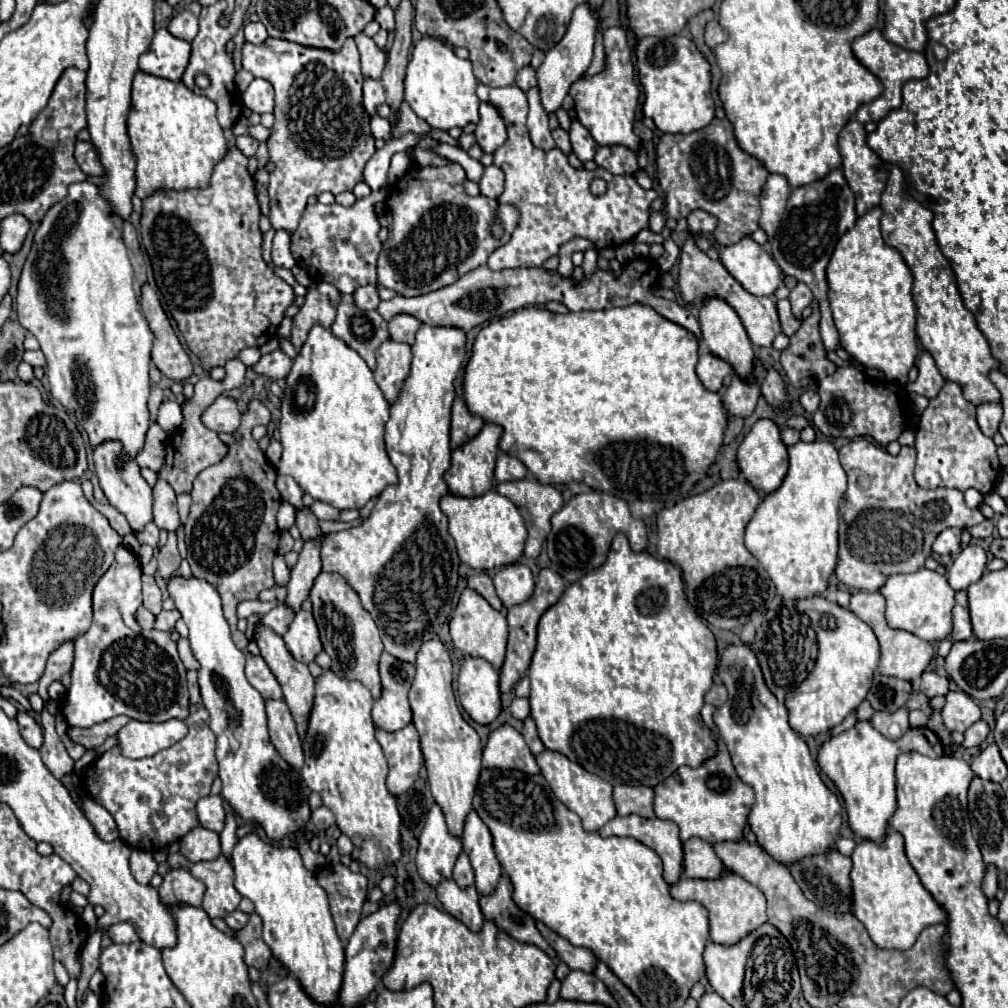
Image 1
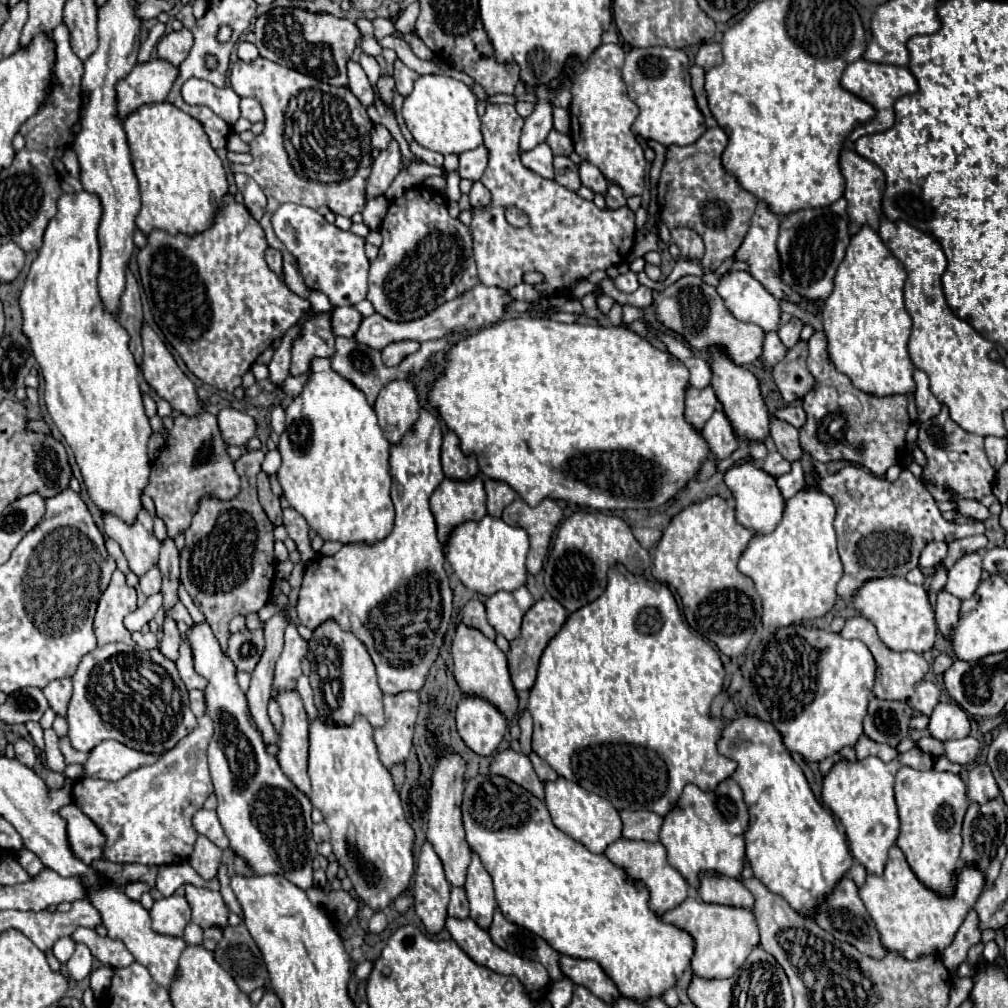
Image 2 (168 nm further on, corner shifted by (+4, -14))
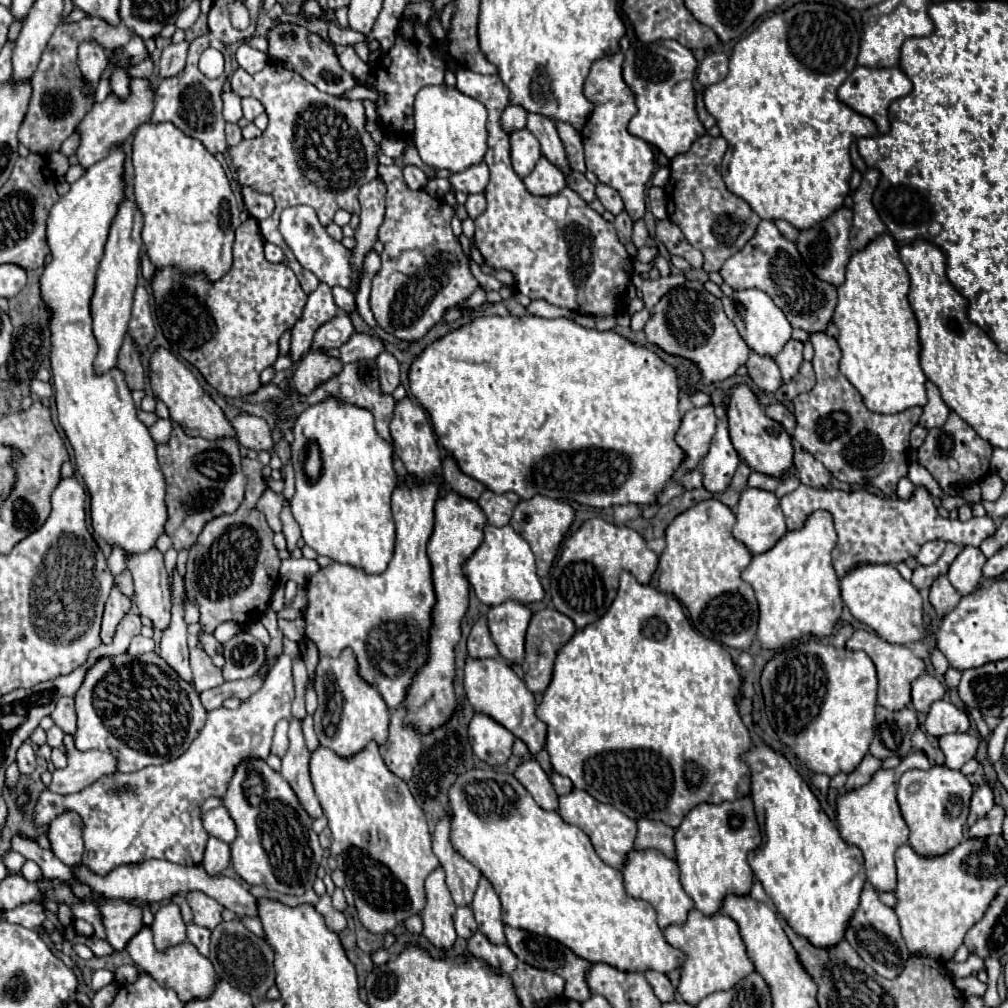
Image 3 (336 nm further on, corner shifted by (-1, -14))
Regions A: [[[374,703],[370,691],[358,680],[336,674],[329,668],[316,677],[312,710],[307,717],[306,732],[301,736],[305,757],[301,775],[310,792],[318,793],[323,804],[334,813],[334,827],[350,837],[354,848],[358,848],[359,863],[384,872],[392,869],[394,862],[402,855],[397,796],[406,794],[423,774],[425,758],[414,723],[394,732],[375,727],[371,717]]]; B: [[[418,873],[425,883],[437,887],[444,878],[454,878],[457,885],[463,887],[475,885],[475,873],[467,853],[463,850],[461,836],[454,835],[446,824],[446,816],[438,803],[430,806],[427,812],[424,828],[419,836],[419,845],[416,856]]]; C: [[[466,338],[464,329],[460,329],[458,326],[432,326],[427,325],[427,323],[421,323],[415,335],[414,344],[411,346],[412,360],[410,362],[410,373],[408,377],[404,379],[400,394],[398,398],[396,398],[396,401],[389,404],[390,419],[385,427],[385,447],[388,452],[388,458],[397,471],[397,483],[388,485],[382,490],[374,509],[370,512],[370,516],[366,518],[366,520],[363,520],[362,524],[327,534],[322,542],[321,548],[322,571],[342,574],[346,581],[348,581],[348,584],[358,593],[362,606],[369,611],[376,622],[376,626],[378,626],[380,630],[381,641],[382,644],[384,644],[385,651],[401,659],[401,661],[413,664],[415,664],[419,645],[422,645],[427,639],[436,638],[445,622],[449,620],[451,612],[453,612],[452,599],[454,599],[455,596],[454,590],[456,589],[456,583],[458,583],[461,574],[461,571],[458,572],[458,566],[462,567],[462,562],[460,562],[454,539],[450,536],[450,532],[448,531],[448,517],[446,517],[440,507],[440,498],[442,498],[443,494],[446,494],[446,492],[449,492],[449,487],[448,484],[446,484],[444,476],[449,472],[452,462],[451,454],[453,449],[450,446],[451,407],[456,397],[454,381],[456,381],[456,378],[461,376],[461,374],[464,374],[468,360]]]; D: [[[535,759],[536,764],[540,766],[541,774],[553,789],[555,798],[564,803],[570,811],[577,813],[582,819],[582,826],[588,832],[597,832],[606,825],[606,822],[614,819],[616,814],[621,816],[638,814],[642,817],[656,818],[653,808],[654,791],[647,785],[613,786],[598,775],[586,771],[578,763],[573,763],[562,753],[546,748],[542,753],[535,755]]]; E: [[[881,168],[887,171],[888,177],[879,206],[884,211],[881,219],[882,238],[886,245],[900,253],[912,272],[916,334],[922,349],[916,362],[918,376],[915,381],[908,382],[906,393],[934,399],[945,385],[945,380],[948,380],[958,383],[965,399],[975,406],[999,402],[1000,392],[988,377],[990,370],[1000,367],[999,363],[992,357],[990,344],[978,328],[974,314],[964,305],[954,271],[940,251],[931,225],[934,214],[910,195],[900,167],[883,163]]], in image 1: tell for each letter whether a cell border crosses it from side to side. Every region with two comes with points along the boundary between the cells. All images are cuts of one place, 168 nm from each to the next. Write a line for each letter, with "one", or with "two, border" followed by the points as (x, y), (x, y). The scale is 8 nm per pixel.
A: two, border (375, 727), (375, 739), (387, 762), (388, 770), (385, 776), (385, 786), (396, 796)
B: two, border (463, 850), (456, 857), (452, 870), (453, 877)
C: one
D: two, border (613, 786), (612, 800), (617, 813)
E: two, border (922, 350), (924, 349), (933, 358), (944, 380)

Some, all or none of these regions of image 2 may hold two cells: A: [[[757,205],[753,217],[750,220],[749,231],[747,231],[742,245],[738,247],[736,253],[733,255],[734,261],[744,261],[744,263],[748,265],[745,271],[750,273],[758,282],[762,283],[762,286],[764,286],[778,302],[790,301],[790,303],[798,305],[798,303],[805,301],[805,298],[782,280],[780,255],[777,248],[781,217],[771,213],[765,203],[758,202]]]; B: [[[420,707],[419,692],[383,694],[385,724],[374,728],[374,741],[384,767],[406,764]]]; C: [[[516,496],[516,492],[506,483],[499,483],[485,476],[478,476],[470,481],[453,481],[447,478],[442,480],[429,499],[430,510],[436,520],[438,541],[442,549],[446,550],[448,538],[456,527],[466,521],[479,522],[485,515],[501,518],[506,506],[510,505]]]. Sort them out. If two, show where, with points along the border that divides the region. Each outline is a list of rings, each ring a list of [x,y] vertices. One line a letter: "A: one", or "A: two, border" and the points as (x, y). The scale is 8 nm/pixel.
A: one
B: one
C: two, border (482, 477), (485, 496), (487, 514)

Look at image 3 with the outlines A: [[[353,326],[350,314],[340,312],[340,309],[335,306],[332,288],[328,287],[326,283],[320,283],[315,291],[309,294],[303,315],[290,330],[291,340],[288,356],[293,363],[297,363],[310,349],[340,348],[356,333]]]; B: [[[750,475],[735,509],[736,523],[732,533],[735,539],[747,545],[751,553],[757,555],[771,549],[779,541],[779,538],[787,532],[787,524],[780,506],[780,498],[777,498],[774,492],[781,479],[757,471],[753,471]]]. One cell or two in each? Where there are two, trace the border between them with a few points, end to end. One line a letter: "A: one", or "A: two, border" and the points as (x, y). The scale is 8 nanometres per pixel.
A: two, border (340, 312), (327, 320), (314, 333), (310, 348)
B: two, border (747, 486), (756, 486), (773, 492)

